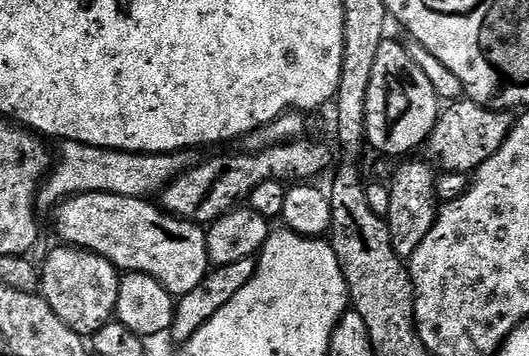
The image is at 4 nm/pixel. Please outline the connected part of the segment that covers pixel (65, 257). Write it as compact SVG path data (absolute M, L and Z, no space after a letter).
M57 246L50 257L40 264L40 295L52 306L52 310L72 331L83 338L93 337L95 332L115 319L118 291L121 286L119 269L104 257L85 248Z

